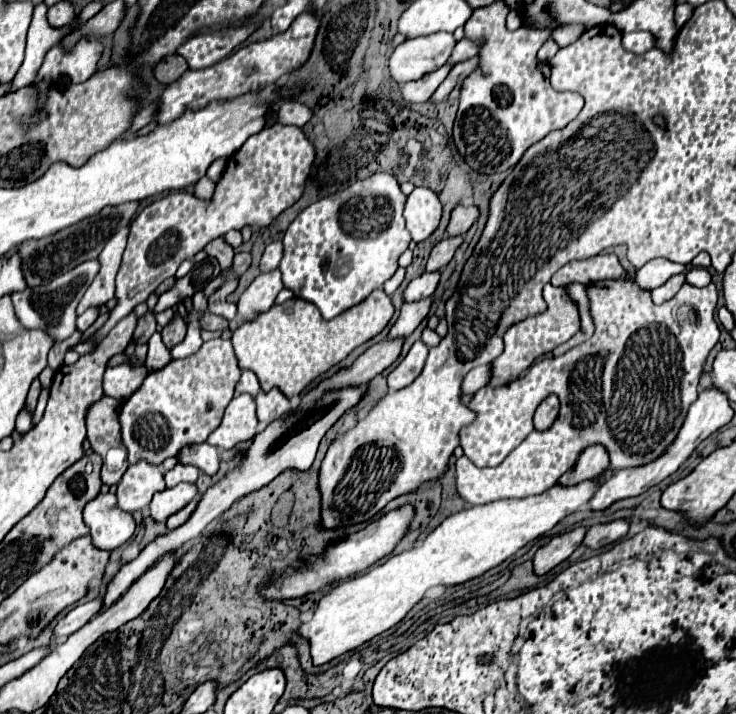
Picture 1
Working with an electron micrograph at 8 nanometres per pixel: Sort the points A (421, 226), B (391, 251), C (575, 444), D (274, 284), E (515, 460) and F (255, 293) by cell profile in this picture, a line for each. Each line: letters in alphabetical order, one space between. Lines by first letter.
A
B
C E
D F

